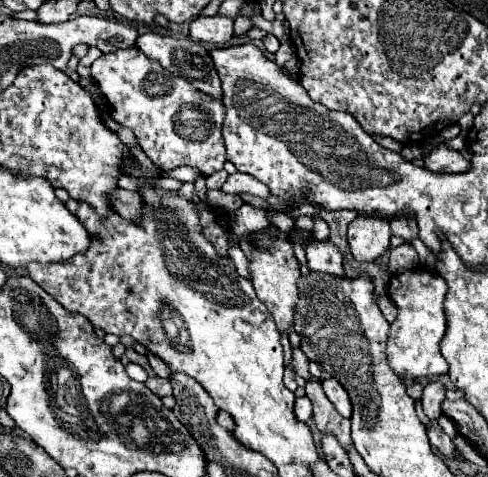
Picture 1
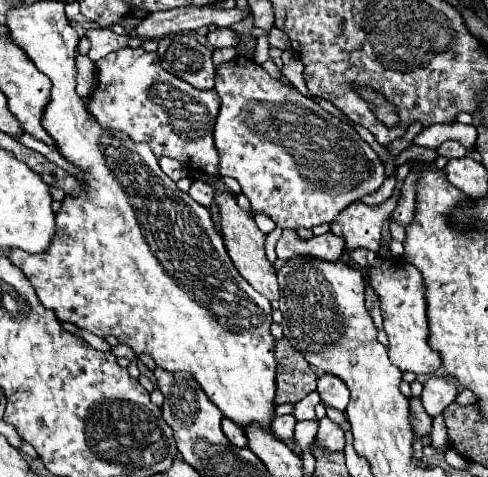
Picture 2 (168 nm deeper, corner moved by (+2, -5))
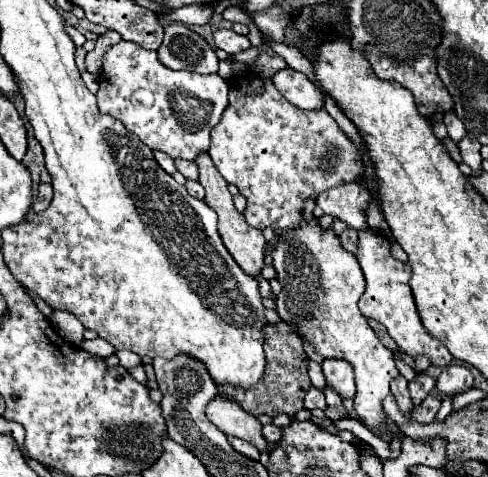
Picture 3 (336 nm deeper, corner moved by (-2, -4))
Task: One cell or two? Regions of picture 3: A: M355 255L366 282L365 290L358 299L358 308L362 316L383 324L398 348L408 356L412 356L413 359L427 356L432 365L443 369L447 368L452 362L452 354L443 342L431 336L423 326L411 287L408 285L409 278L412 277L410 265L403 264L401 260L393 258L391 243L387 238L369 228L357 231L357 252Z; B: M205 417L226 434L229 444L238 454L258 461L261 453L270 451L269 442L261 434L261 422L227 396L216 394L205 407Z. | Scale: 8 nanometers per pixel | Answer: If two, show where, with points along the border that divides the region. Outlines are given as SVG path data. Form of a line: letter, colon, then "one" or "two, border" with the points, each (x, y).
A: one
B: two, border (227, 437), (235, 436), (245, 440), (261, 452)

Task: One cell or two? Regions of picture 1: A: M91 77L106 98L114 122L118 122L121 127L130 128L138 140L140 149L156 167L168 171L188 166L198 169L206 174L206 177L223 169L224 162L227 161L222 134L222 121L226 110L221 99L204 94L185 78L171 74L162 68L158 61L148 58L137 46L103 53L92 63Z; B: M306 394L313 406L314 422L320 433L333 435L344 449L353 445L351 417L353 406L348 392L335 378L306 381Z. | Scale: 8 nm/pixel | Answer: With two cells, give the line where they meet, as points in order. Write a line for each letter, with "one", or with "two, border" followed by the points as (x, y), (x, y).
A: one
B: two, border (321, 380), (321, 388), (327, 399), (348, 419)

